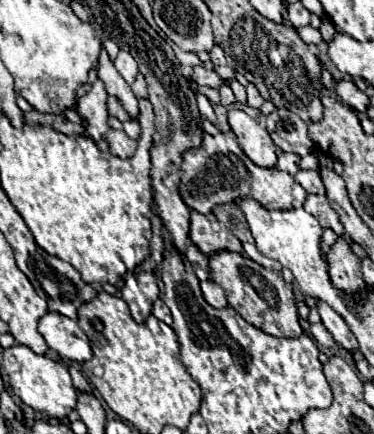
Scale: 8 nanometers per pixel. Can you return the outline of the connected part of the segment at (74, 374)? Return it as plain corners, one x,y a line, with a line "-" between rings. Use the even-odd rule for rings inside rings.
69,366
67,367
67,369
72,378
73,385
78,391
91,392
91,387
89,382
86,380
85,376
78,368

